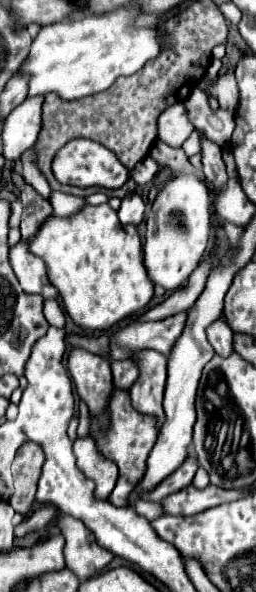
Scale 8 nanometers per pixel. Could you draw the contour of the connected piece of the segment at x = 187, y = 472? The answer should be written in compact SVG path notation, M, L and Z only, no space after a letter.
M189 455L187 459L185 459L185 463L171 475L171 477L167 477L149 497L145 497L145 499L149 499L149 501L161 501L161 499L165 499L167 495L171 495L171 493L175 493L175 491L181 491L183 487L187 487L187 485L191 485L191 481L193 481L193 477L195 477L195 473L197 473L197 457L195 455Z

